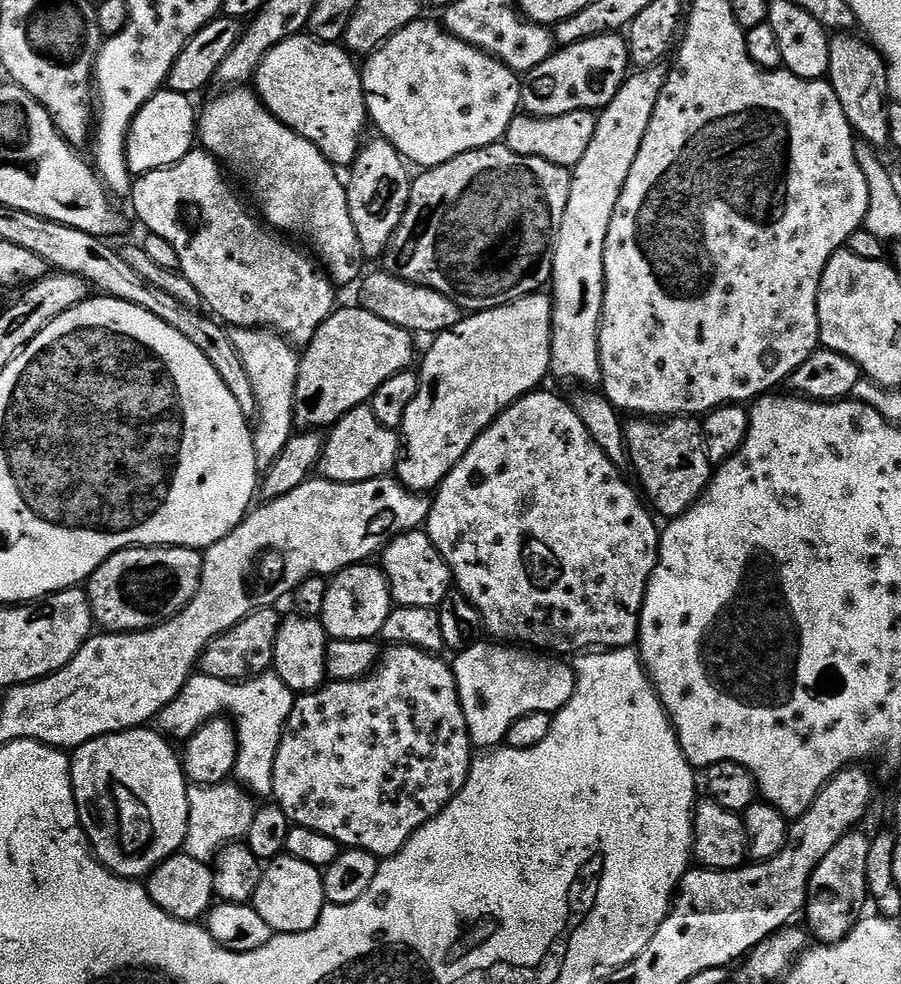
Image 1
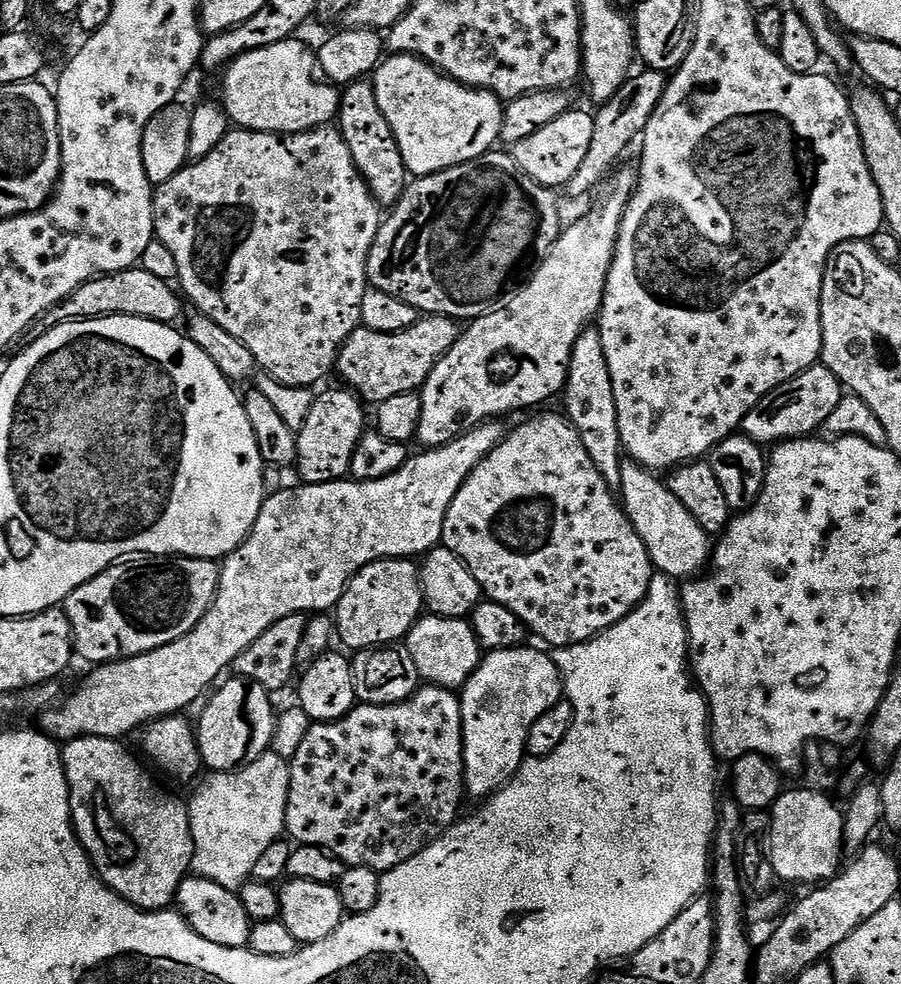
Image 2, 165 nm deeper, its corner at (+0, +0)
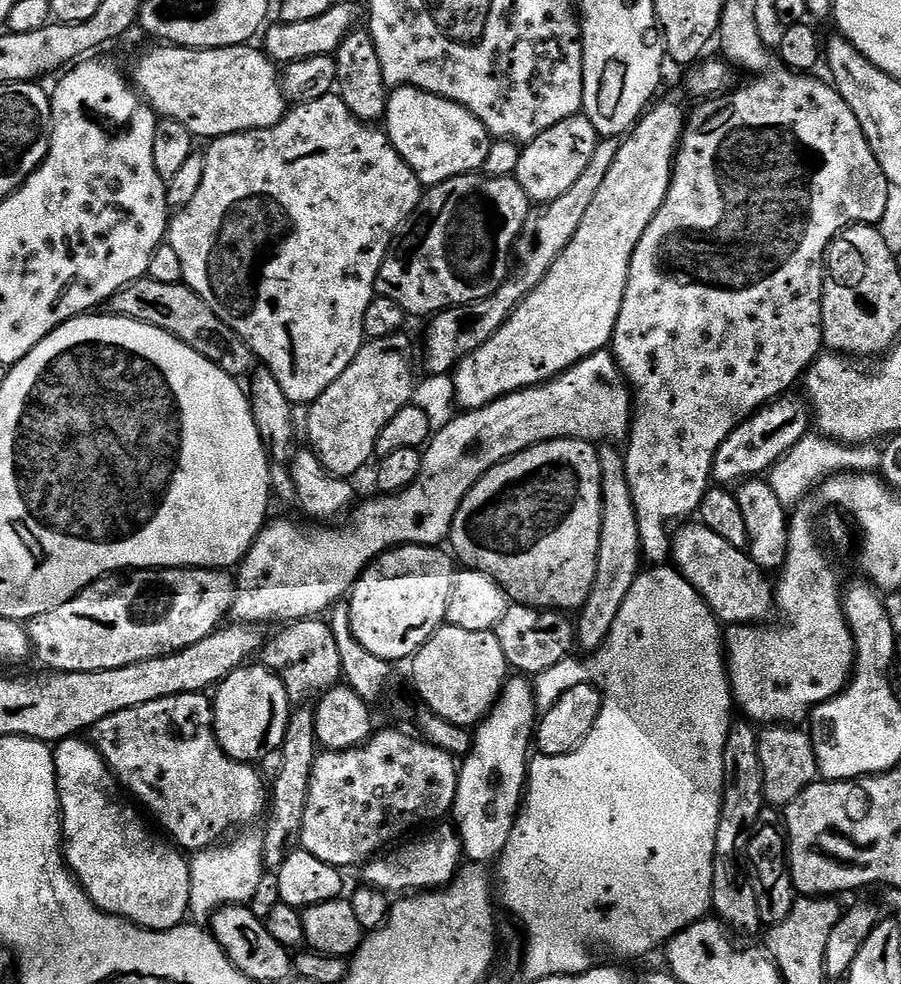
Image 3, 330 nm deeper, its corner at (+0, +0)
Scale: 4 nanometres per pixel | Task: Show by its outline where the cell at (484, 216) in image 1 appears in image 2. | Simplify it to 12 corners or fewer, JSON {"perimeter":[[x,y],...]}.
{"perimeter":[[507,151],[413,179],[368,283],[471,322],[525,288],[560,200]]}

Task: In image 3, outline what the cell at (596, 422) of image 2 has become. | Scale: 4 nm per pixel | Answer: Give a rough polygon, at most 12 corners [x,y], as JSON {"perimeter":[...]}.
{"perimeter":[[621,449],[598,455],[602,530],[579,647],[606,642],[642,571],[638,514]]}

